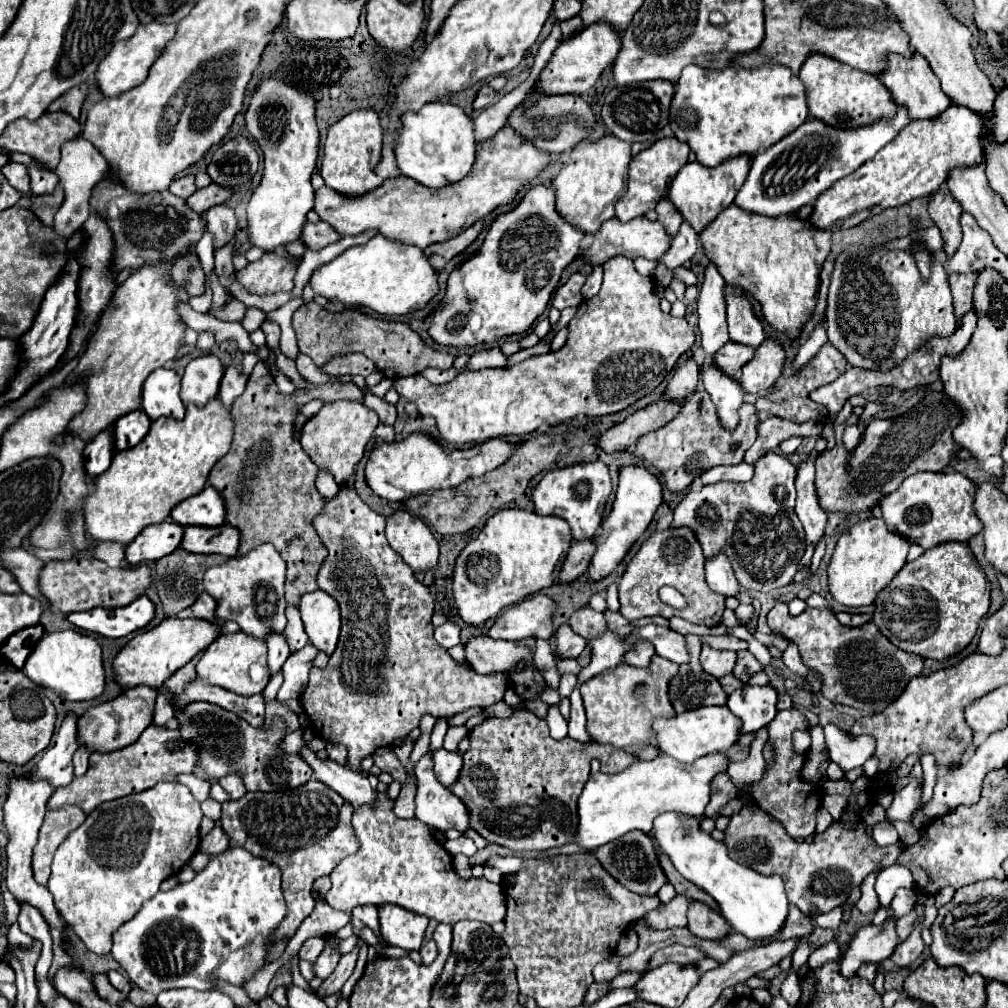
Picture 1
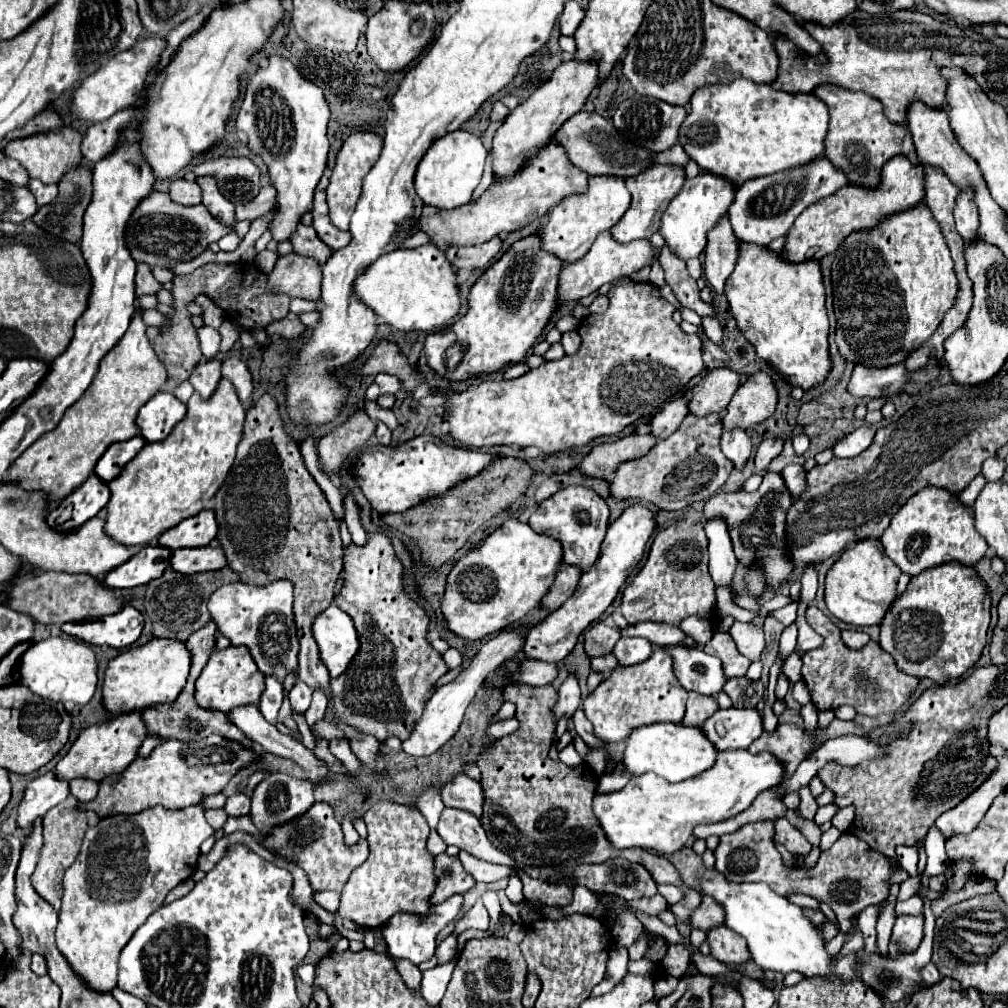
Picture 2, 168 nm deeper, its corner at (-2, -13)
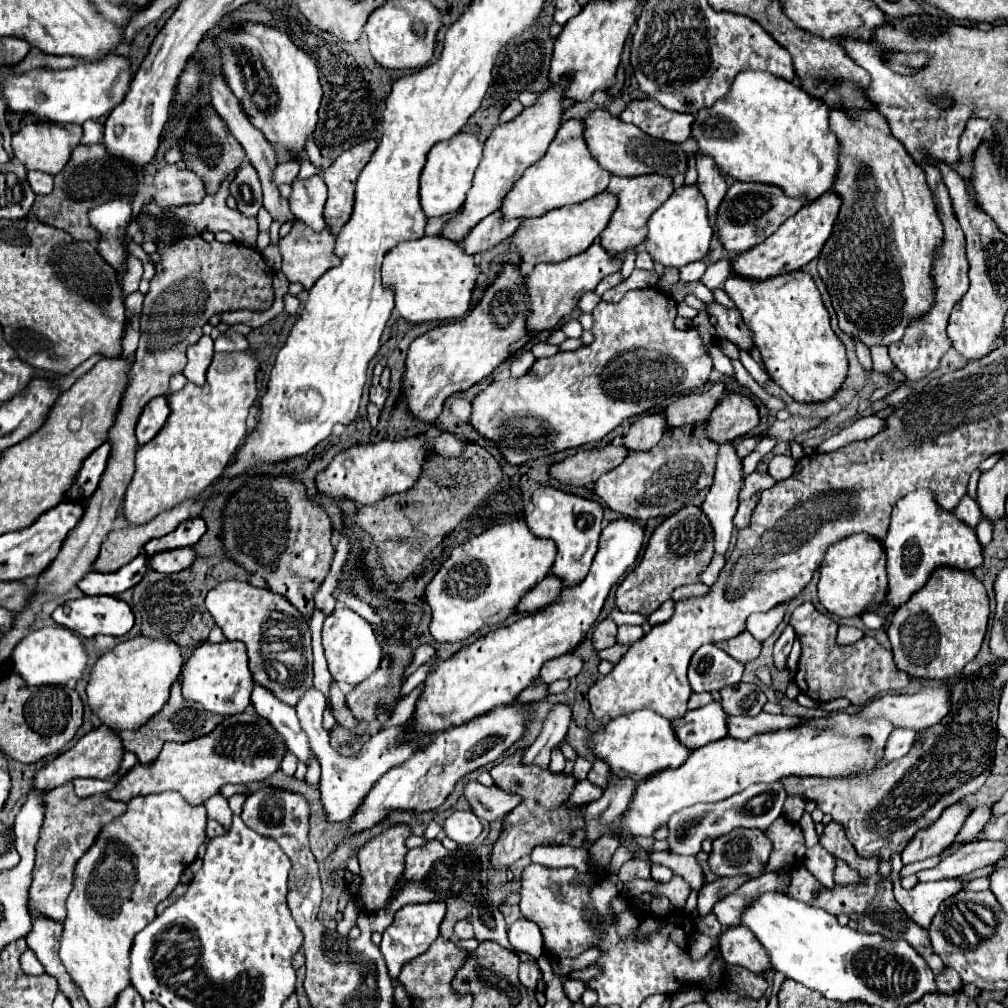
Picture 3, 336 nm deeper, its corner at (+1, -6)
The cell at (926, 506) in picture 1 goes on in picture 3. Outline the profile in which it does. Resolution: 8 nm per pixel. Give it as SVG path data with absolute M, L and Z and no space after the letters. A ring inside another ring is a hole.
M913 491L895 505L891 527L883 541L883 547L887 553L889 587L883 603L875 603L875 607L869 607L869 611L881 613L885 621L893 617L893 611L899 605L907 603L911 593L919 591L927 583L927 579L937 567L973 571L975 567L983 565L983 551L977 541L975 529L967 527L953 513L939 509L931 491Z

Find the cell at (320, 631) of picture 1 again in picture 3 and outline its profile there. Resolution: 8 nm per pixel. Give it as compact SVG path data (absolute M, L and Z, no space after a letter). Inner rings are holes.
M335 609L323 623L323 647L333 681L347 683L351 687L367 679L381 663L381 645L371 625L351 609Z

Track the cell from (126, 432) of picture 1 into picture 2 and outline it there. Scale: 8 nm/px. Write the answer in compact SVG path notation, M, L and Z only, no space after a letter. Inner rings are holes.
M142 436L130 438L130 442L114 442L114 446L110 446L110 450L106 450L106 454L102 454L102 458L98 460L96 476L104 482L114 480L122 472L122 468L142 450L144 444L146 442Z

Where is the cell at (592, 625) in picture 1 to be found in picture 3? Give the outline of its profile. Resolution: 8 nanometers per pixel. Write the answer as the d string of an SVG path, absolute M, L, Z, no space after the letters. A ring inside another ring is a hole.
M607 617L593 631L593 647L595 647L595 651L601 651L615 643L617 643L617 625L613 619Z

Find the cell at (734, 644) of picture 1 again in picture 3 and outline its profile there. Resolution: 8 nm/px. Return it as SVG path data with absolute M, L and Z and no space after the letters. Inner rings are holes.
M779 605L767 613L755 613L747 619L747 631L759 639L759 641L765 641L775 629L777 625L783 621L783 615L785 615L785 609L787 605Z

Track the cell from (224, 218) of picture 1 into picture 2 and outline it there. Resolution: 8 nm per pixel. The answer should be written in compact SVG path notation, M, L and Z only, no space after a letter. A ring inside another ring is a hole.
M198 178L196 182L202 188L202 204L210 210L210 214L214 214L214 218L218 218L218 222L222 222L224 226L232 226L236 222L234 204L230 204L220 194L214 178Z

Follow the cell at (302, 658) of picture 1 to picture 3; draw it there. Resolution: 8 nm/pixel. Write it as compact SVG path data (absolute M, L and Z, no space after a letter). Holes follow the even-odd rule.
M309 689L301 701L297 703L297 715L301 721L301 727L307 731L311 747L321 763L321 783L319 783L319 793L321 793L321 805L323 805L323 813L327 823L339 823L339 821L347 821L357 805L363 801L363 797L369 793L369 789L377 783L377 779L387 773L391 767L401 765L405 759L409 759L417 749L425 747L427 743L433 741L433 733L413 739L409 741L405 737L405 727L391 727L391 729L383 729L379 733L375 733L357 755L353 757L345 757L339 755L331 745L329 745L329 733L323 729L323 711L325 711L325 697L321 691L317 689Z

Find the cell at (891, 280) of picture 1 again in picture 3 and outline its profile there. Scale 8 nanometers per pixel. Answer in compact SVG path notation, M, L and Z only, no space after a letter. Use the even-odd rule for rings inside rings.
M831 111L831 131L839 135L839 177L833 191L841 197L841 209L833 225L833 233L819 253L817 271L827 285L841 331L853 339L871 345L891 345L903 337L911 319L927 313L933 303L931 263L933 251L943 241L943 227L935 213L931 189L927 187L923 169L907 153L903 143L891 135L887 119L879 111L863 111L859 119L847 117L845 111Z

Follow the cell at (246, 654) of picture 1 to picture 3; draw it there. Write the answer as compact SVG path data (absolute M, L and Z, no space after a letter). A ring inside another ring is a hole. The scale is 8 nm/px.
M223 641L223 643L209 643L195 647L191 655L185 659L181 677L181 695L189 701L201 703L207 711L229 717L235 713L243 713L245 707L251 703L251 691L255 687L251 671L247 667L247 653L241 641Z

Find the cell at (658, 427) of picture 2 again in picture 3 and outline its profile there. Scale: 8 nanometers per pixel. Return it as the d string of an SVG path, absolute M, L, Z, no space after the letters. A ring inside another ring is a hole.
M643 415L639 417L623 435L623 447L629 451L649 451L659 443L665 433L665 417L663 415Z

